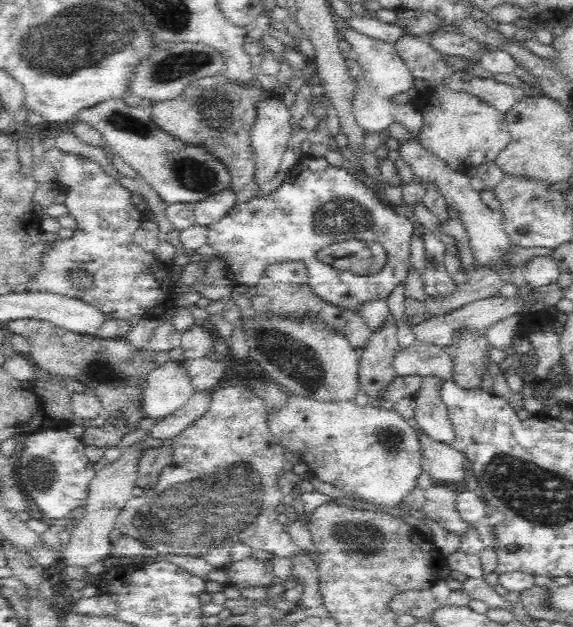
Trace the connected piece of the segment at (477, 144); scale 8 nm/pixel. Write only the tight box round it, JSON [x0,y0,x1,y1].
[416,87,511,173]

